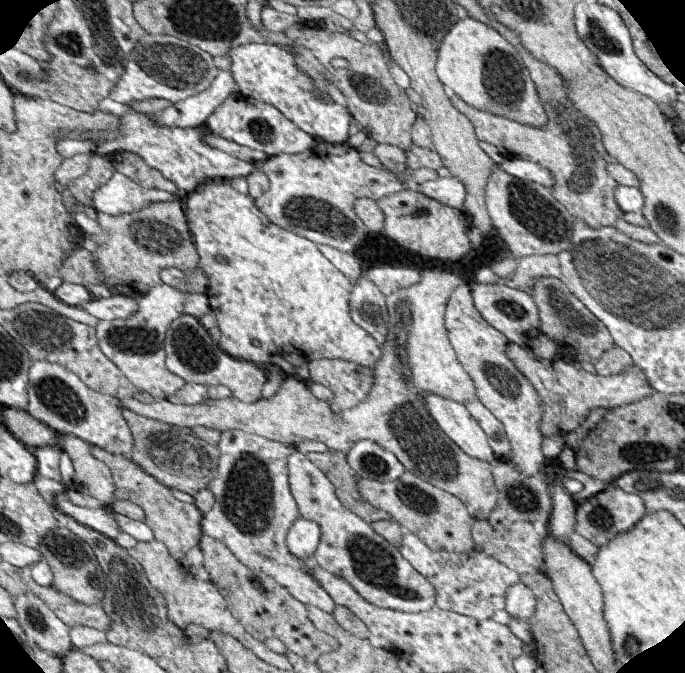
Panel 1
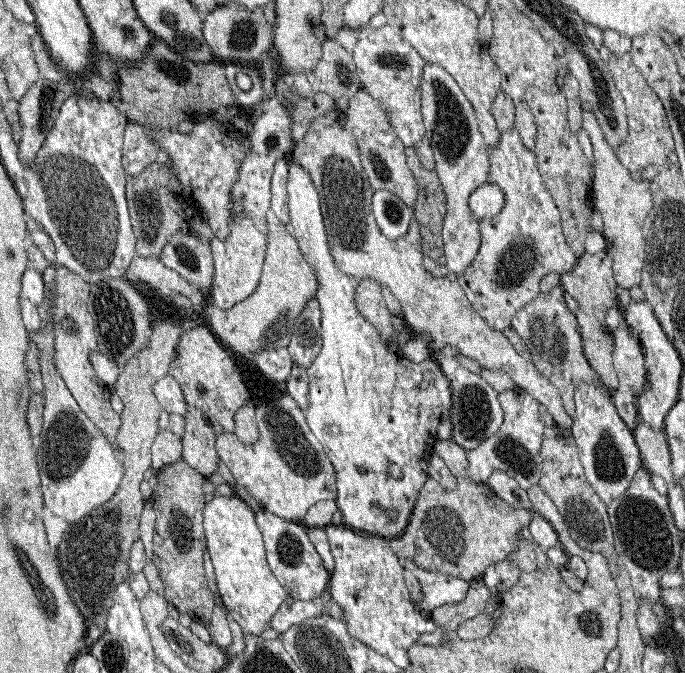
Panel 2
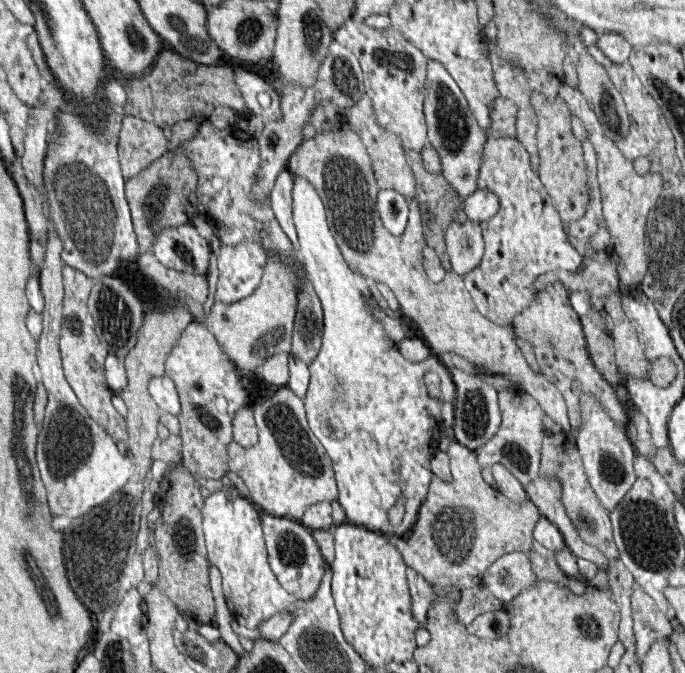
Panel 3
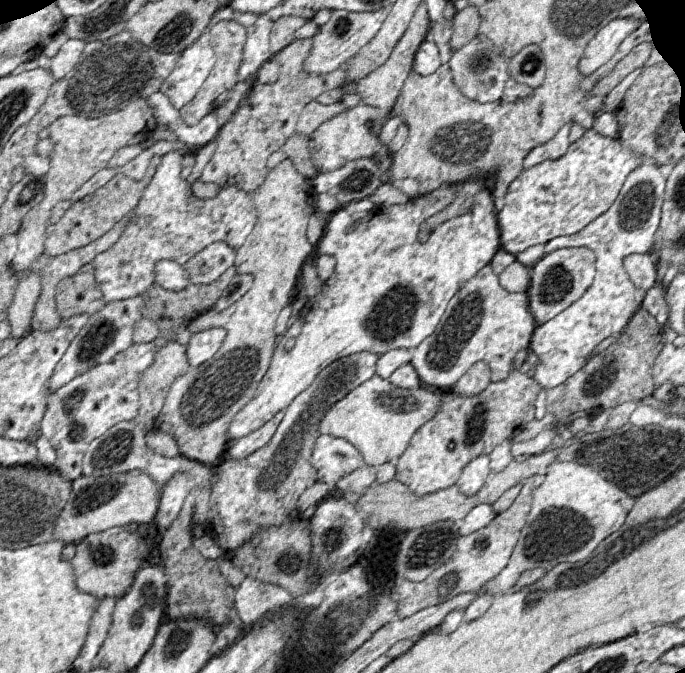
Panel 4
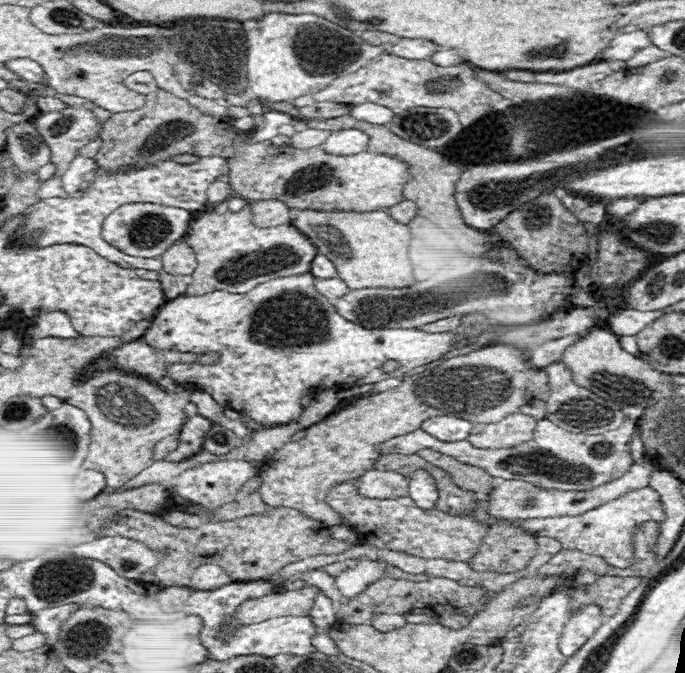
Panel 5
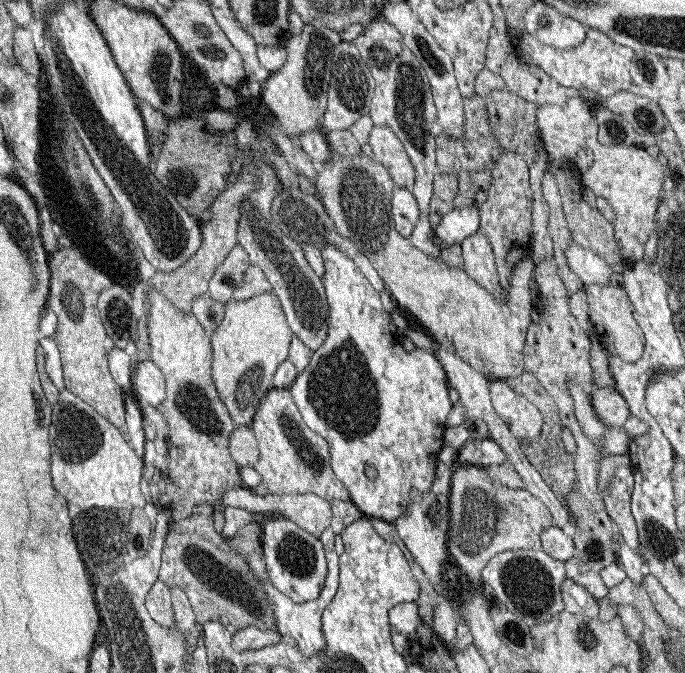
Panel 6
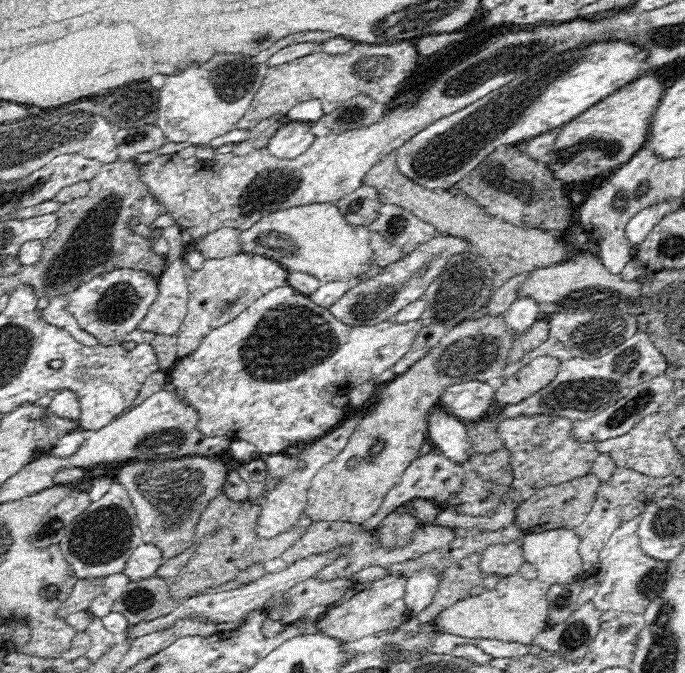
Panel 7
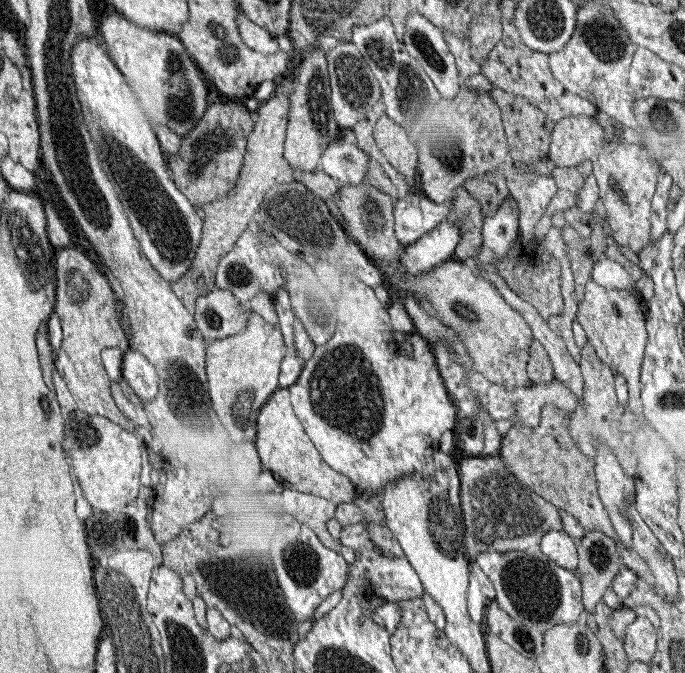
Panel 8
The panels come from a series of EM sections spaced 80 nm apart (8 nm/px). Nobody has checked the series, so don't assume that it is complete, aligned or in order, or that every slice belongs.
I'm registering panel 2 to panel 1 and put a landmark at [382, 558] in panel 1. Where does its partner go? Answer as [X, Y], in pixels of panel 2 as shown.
[440, 134]

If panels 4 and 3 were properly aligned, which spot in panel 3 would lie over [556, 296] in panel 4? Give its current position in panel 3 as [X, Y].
[282, 545]

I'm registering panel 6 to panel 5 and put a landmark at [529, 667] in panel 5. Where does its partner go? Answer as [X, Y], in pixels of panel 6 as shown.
[608, 65]

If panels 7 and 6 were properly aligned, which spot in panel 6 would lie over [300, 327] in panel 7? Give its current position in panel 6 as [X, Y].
[331, 378]

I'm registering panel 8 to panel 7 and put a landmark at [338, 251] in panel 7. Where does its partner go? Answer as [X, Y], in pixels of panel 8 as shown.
[257, 337]

